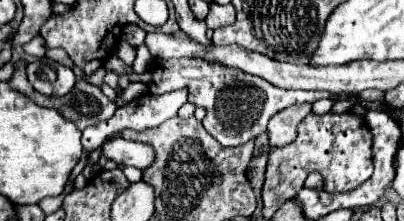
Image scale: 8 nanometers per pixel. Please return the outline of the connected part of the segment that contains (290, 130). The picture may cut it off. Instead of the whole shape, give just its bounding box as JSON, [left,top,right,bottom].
[268,103,312,147]

